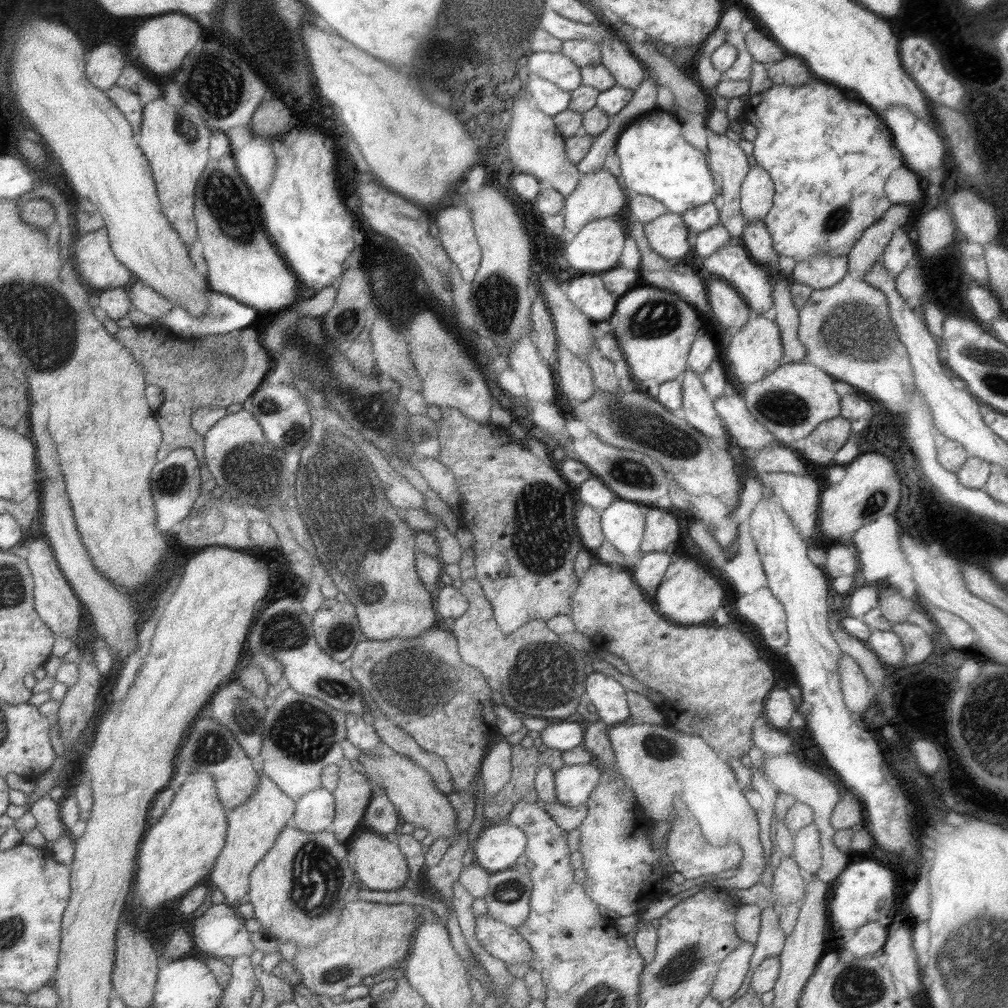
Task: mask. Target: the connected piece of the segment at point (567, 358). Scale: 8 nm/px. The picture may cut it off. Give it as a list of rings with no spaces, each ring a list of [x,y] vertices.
[[[557,342],[555,352],[557,352],[557,366],[553,368],[553,372],[555,372],[555,382],[559,390],[573,404],[589,400],[589,396],[595,390],[589,364],[585,364],[585,360],[575,356],[571,350],[563,348],[561,342]]]

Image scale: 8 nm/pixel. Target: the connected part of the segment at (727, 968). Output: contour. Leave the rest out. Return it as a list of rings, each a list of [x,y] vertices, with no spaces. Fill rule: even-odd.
[[[743,942],[735,952],[731,952],[719,966],[719,972],[713,980],[713,990],[709,994],[717,1004],[727,1004],[737,990],[743,986],[751,972],[751,958],[755,952],[755,944]]]

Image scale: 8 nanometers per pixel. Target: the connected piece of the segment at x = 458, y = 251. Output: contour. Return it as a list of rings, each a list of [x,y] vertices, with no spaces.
[[[447,206],[437,212],[435,220],[443,250],[449,254],[451,262],[457,264],[463,282],[473,282],[481,266],[481,248],[475,238],[471,212],[467,206]]]

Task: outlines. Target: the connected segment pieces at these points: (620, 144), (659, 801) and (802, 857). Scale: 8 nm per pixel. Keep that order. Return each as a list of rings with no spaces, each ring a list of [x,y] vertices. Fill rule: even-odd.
[[[657,110],[657,122],[653,118],[629,122],[615,142],[615,156],[619,158],[619,172],[627,192],[663,202],[671,214],[683,218],[689,234],[699,234],[719,222],[719,210],[711,202],[715,188],[707,156],[683,138],[681,124],[675,122],[671,112]]]
[[[615,724],[615,726],[609,726],[607,732],[609,732],[607,736],[609,736],[611,748],[615,752],[617,774],[627,782],[627,788],[633,790],[637,804],[641,806],[643,814],[647,818],[651,818],[653,822],[659,822],[659,820],[669,822],[675,816],[673,800],[679,798],[687,806],[687,810],[695,816],[695,820],[701,828],[701,834],[705,836],[705,840],[711,846],[725,846],[729,840],[735,840],[737,846],[741,848],[741,852],[743,852],[743,862],[739,864],[737,872],[733,874],[735,878],[729,878],[729,874],[727,874],[725,884],[721,884],[723,890],[755,890],[755,888],[759,888],[761,886],[761,874],[765,870],[767,860],[763,856],[763,848],[761,848],[761,842],[757,838],[759,826],[757,826],[757,820],[755,820],[755,810],[751,808],[751,804],[747,802],[747,798],[739,790],[731,762],[725,762],[721,758],[721,754],[717,754],[703,738],[683,734],[683,732],[677,732],[677,730],[667,728],[667,726]]]
[[[815,824],[793,834],[793,862],[805,876],[811,876],[821,868],[821,834]]]

